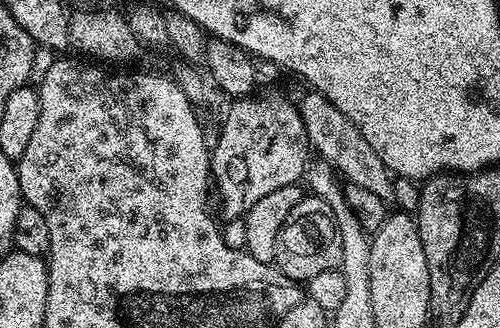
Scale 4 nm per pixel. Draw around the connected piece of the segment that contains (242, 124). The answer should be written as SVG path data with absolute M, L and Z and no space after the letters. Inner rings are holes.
M279 96L240 97L234 99L225 114L217 142L211 148L212 181L217 184L217 192L222 200L221 212L228 220L242 219L254 202L265 198L270 191L282 186L298 183L306 173L311 160L311 147L300 112L296 105L285 106Z

